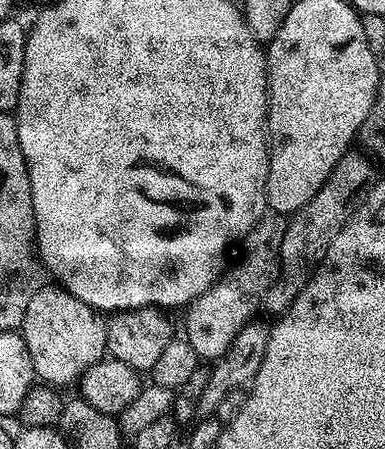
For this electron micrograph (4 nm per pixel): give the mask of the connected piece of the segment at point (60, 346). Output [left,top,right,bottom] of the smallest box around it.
[20,285,107,384]

